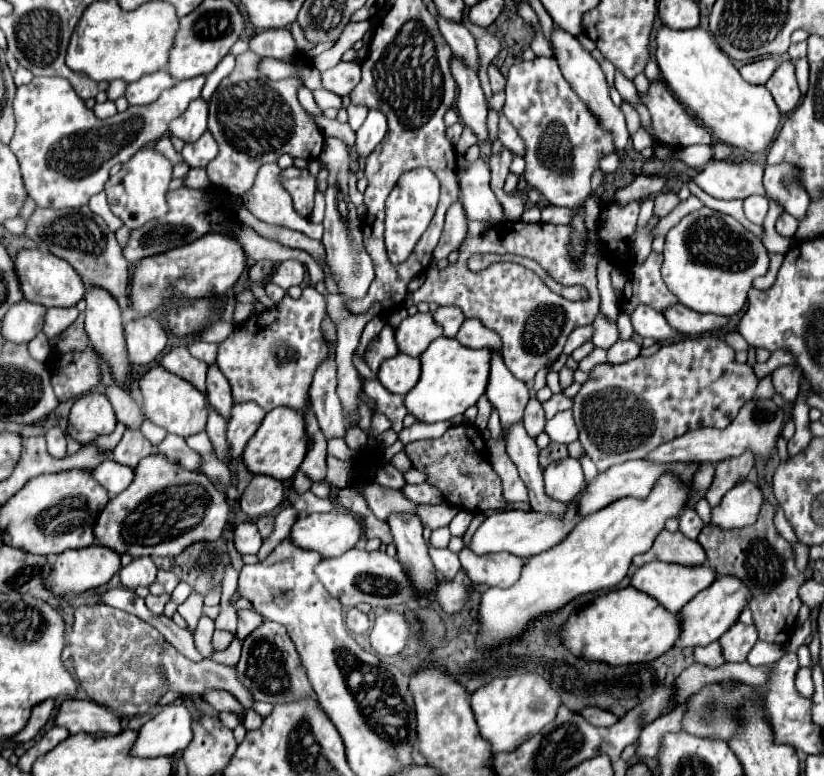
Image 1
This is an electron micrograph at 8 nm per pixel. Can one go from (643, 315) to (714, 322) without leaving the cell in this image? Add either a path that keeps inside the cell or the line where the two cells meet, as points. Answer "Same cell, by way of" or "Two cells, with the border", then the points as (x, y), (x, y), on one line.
Two cells, with the border (663, 312), (663, 315), (665, 316), (665, 319), (669, 322), (669, 325), (672, 326), (673, 329), (676, 329), (677, 333), (681, 334), (681, 337)

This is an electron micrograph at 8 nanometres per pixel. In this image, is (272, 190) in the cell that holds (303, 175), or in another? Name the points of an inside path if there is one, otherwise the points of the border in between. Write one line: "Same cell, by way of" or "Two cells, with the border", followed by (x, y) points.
Two cells, with the border (282, 170), (280, 182), (291, 196), (293, 209), (301, 217), (310, 218)

